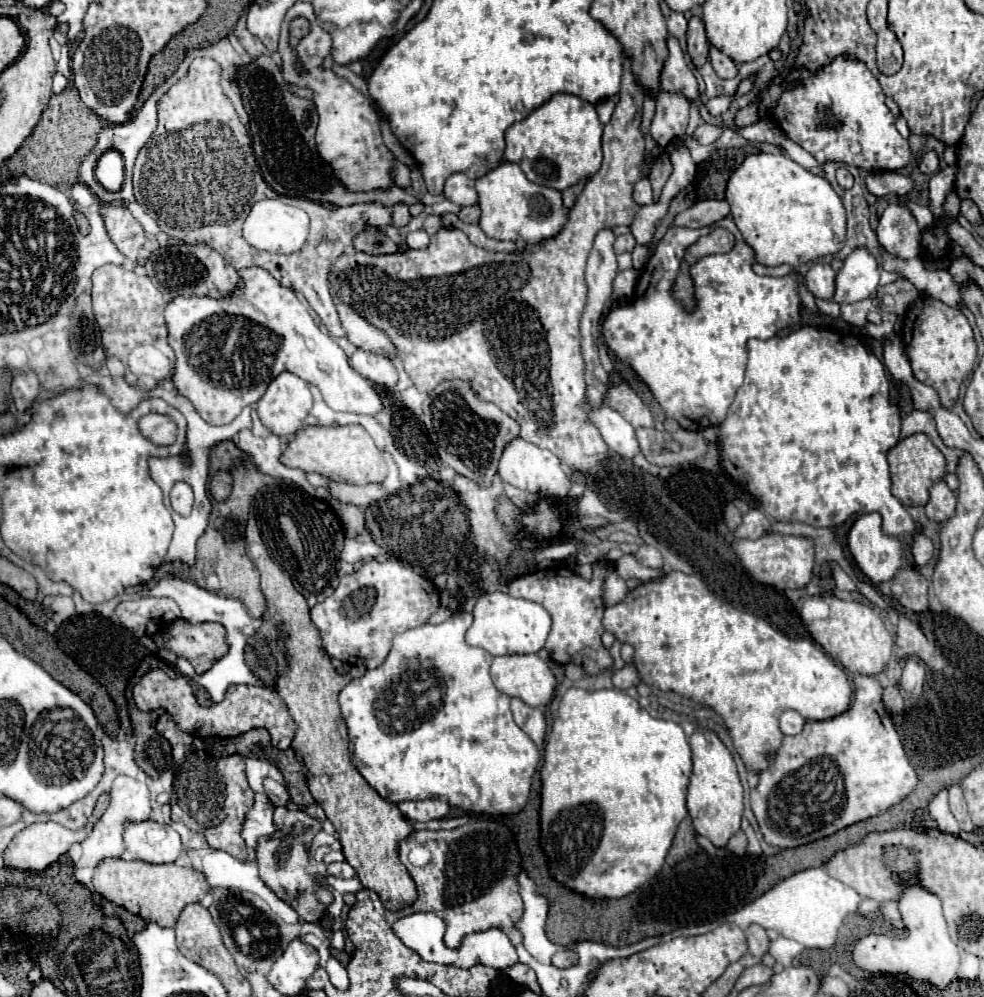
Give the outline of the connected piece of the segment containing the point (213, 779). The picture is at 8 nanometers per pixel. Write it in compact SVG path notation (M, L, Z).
M163 713L157 721L159 733L167 737L173 747L175 759L175 781L173 781L173 821L185 823L191 831L203 829L205 839L211 847L231 853L233 857L245 861L247 849L245 841L241 839L241 827L245 823L247 811L253 807L255 793L249 789L245 779L245 761L243 757L229 755L229 757L213 757L205 751L197 751L193 745L193 737L183 733L177 723L171 719L169 713Z

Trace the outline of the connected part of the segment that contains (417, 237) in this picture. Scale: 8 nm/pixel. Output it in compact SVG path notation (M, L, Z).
M421 229L421 231L413 231L407 235L407 245L411 249L425 249L429 245L429 235Z

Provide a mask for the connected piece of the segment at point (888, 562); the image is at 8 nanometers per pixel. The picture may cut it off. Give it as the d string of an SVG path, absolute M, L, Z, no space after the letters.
M867 513L867 515L861 515L851 531L849 531L849 537L847 537L847 545L849 545L849 551L851 555L855 557L859 569L871 579L873 585L881 585L885 581L891 581L893 575L901 569L901 561L903 561L903 553L905 553L905 543L895 537L895 535L887 535L883 529L881 529L881 515L879 513Z

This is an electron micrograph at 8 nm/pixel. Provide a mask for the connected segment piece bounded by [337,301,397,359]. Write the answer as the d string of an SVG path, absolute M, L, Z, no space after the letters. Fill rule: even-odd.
M337 301L337 313L341 317L341 323L343 323L345 331L347 331L347 339L355 347L367 349L367 351L373 351L373 353L383 353L389 359L397 353L389 335L385 331L377 329L373 323L369 323L351 305Z

